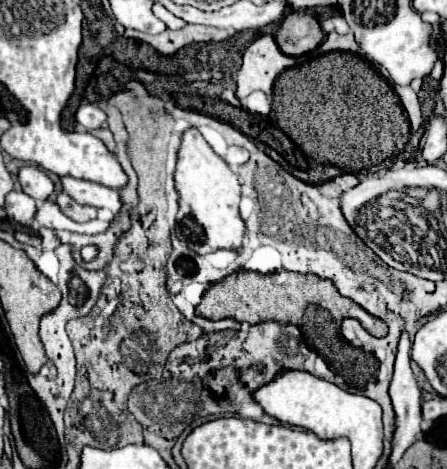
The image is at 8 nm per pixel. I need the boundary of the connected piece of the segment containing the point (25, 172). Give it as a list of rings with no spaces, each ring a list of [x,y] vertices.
[[[31,165],[21,167],[17,179],[19,179],[21,189],[23,189],[27,195],[31,195],[33,199],[37,199],[37,201],[45,201],[45,199],[53,193],[53,183],[51,183],[51,179],[49,179],[47,173],[41,171],[39,167],[31,167]]]

